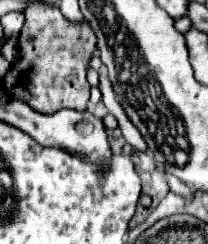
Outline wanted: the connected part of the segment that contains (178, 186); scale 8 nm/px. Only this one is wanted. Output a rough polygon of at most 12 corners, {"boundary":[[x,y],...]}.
{"boundary":[[166,173],[171,191],[191,199],[192,193],[184,182]]}

